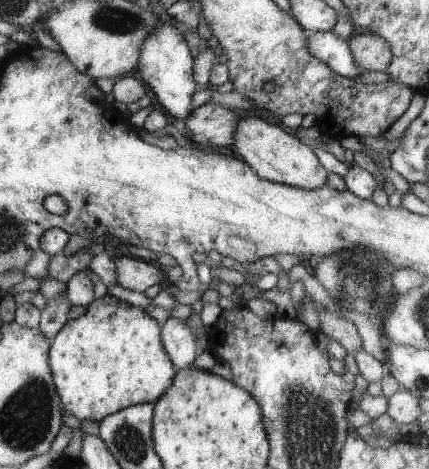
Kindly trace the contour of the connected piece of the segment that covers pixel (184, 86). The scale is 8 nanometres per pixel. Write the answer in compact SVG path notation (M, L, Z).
M159 21L156 30L150 32L150 36L146 36L146 42L142 44L136 70L172 120L185 121L192 112L192 98L199 86L194 75L195 63L190 45L182 36L182 32L170 22Z

